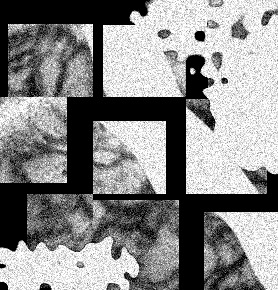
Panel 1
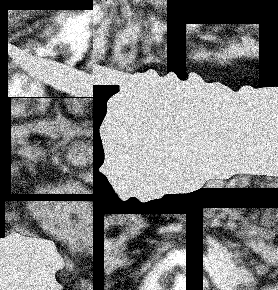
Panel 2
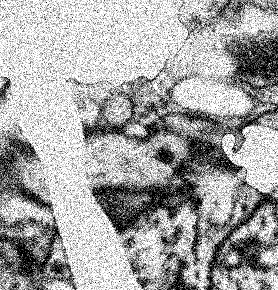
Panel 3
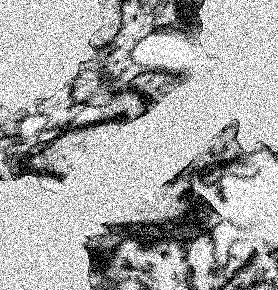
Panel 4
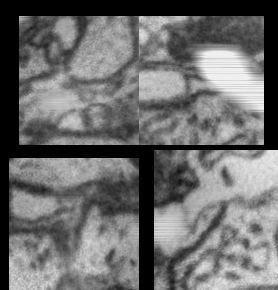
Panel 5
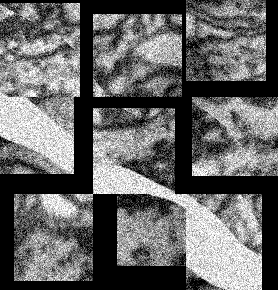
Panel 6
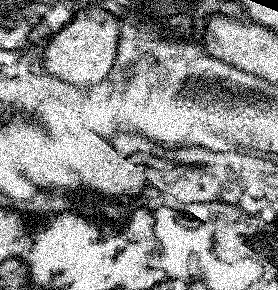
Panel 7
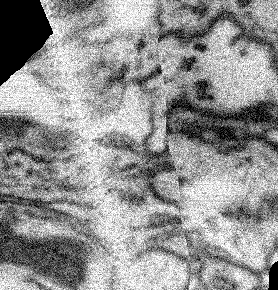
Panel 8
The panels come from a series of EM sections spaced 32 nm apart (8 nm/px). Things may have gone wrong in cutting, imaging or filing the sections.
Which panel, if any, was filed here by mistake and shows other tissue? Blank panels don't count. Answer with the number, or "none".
none

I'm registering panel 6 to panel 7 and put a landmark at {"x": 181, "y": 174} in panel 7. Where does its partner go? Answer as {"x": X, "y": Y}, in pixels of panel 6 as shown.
{"x": 207, "y": 63}

